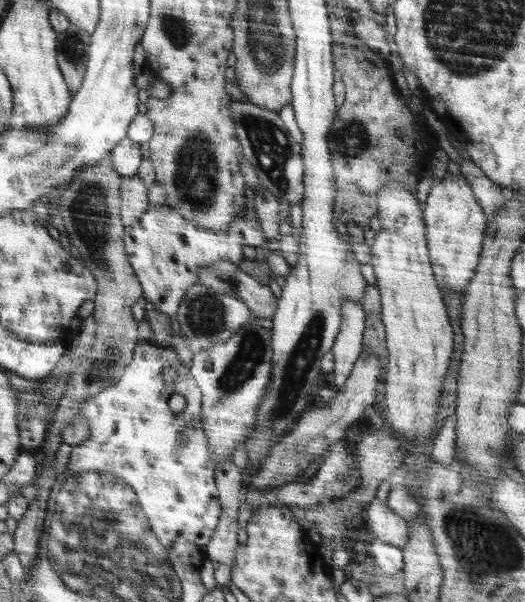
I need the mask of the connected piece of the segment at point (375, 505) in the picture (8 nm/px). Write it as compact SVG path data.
M376 496L364 510L362 524L375 538L404 548L409 539L409 526L388 505Z

